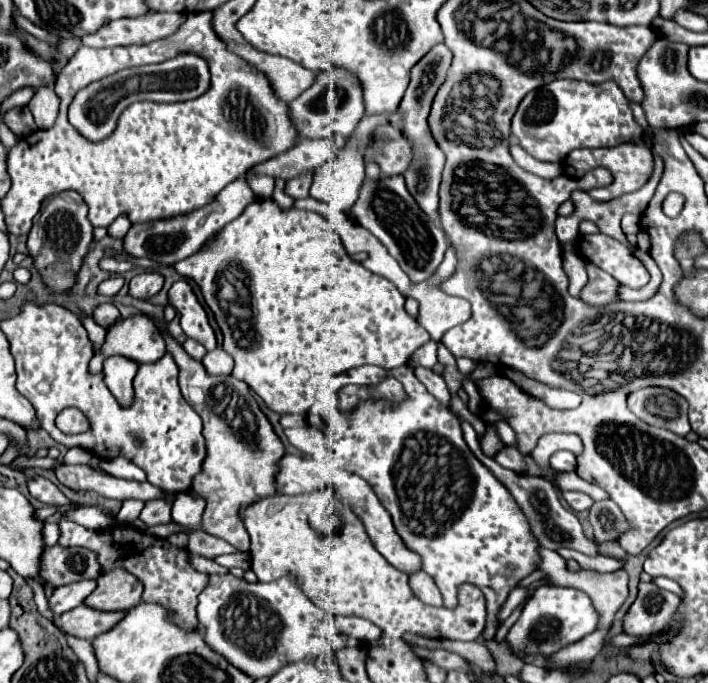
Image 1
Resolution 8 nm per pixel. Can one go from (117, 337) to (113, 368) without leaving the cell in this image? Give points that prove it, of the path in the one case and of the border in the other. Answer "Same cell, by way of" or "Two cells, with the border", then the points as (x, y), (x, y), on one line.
Two cells, with the border (102, 361), (106, 360), (110, 356), (121, 355), (125, 356), (125, 358), (135, 360), (135, 362), (138, 362), (140, 365)

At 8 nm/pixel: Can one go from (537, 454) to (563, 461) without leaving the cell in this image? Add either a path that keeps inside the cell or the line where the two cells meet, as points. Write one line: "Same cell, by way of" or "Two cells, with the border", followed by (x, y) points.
Two cells, with the border (552, 468), (551, 464), (549, 464), (549, 458), (551, 458), (551, 456), (555, 454), (555, 452), (566, 450), (572, 452), (576, 457)

